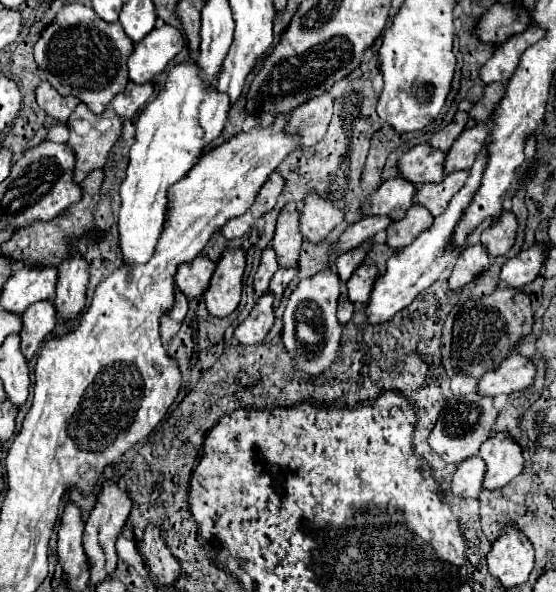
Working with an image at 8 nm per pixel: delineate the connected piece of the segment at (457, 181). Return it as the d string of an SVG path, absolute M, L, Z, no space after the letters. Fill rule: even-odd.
M462 170L462 172L452 172L444 176L440 184L422 184L416 192L416 202L426 206L432 216L440 216L446 210L450 198L464 186L466 178L468 178L468 172Z

